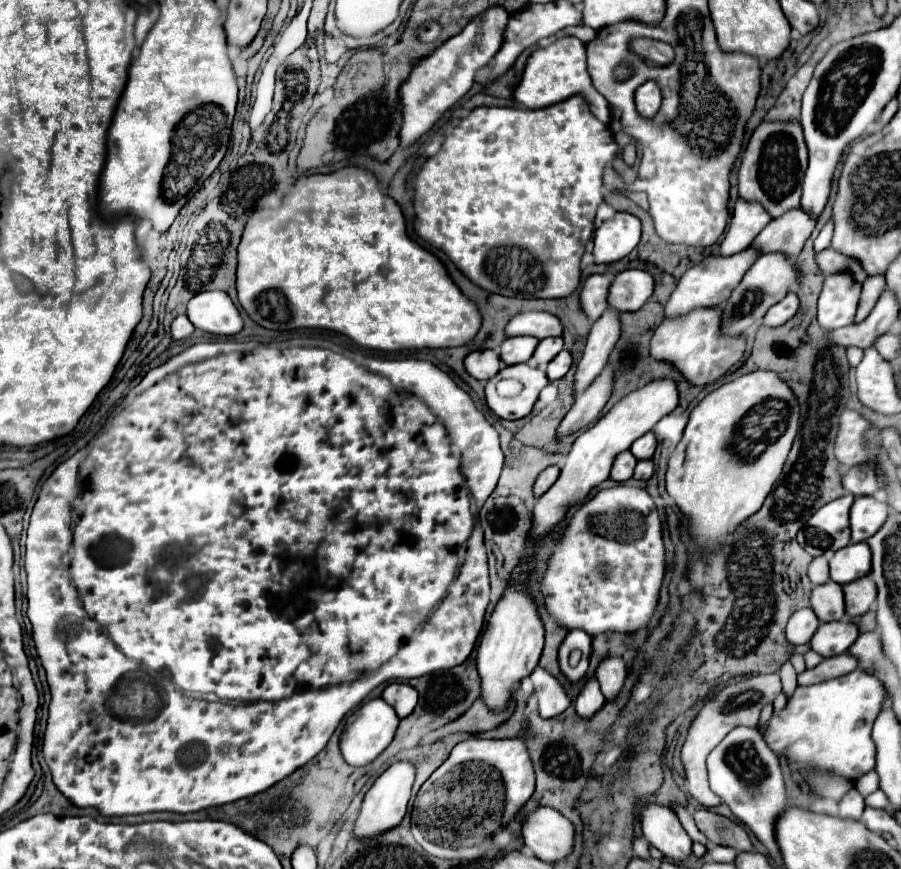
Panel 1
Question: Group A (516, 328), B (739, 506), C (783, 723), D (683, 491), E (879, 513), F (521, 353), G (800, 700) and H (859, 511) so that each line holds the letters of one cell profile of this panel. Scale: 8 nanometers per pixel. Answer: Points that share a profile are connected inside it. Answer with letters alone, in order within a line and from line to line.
A
B D
C G
E H
F

